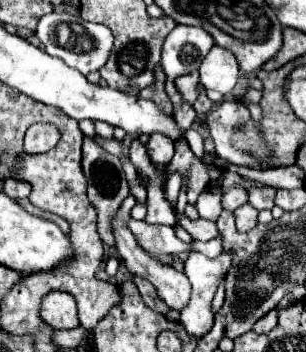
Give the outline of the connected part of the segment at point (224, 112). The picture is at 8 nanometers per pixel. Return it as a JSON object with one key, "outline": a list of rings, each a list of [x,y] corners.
{"outline":[[[229,99],[229,101],[221,101],[211,113],[205,115],[203,123],[209,127],[209,135],[215,143],[215,149],[217,153],[231,161],[231,163],[237,163],[237,165],[249,165],[249,167],[255,167],[255,169],[267,169],[263,167],[255,157],[251,157],[249,153],[245,151],[237,151],[231,147],[231,137],[235,133],[235,127],[249,121],[249,111],[245,105]]]}

